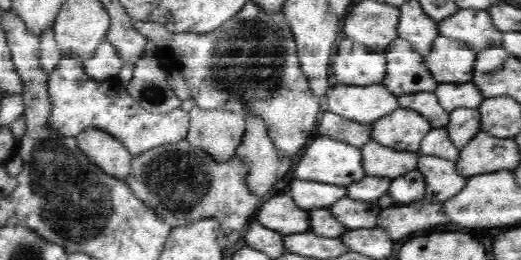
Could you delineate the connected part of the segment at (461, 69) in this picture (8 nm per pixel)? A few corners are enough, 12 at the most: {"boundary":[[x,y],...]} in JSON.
{"boundary":[[439,35],[425,57],[438,84],[473,82],[478,53]]}

